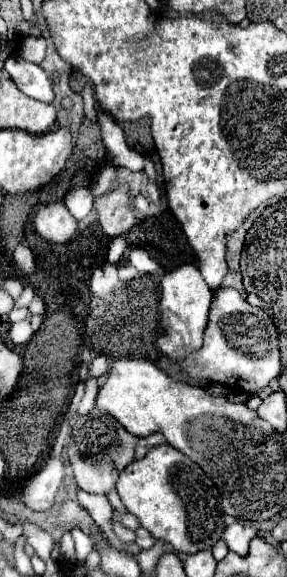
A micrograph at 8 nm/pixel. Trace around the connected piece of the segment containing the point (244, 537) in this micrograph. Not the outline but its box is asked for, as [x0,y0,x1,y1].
[222,523,256,555]

